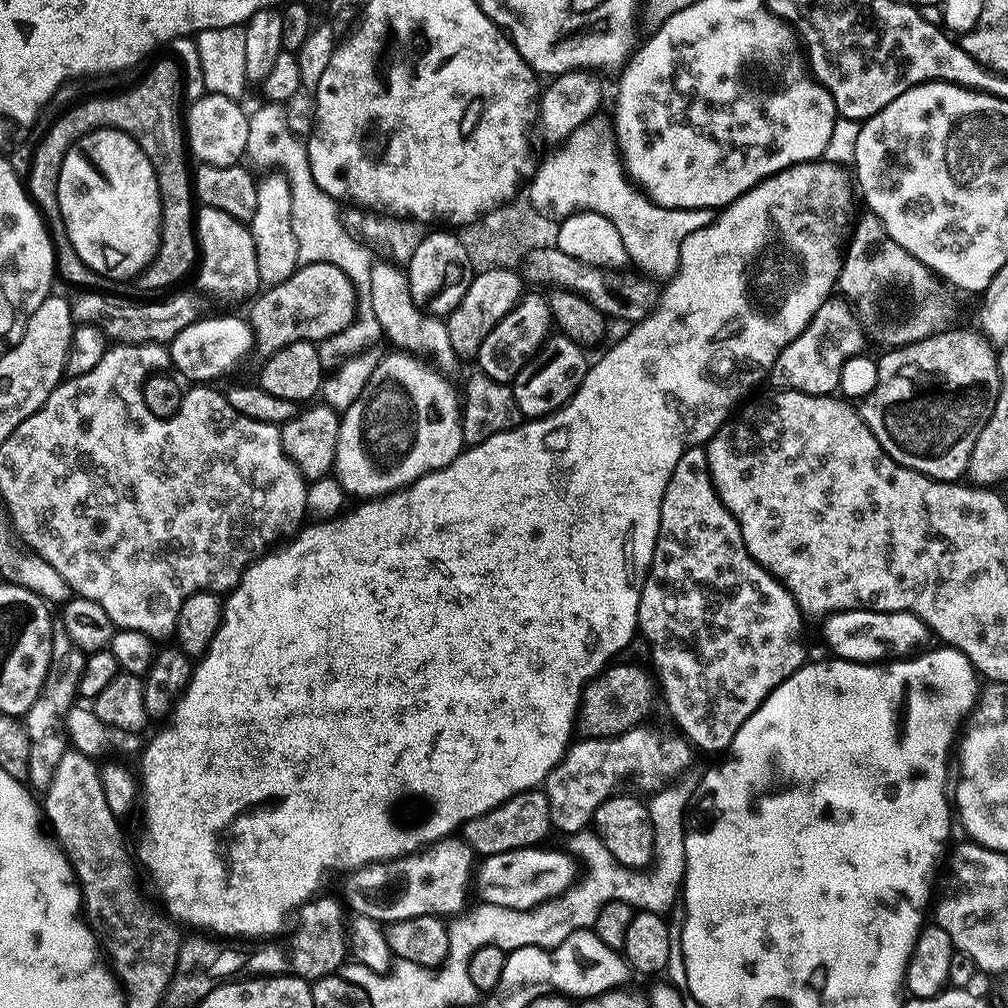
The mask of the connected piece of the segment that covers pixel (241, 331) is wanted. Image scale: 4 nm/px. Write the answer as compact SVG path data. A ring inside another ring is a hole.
M205 315L196 320L182 334L170 342L172 353L171 367L188 382L216 382L219 376L232 372L251 352L254 352L254 337L251 323L247 319L239 320L236 316Z

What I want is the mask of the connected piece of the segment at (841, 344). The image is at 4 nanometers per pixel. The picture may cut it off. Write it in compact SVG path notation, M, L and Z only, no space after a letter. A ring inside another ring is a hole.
M835 298L829 299L812 315L812 320L802 330L802 334L798 334L794 342L790 342L781 350L770 373L773 389L801 392L807 396L831 396L839 389L842 366L850 357L861 355L863 348L860 347L866 344L866 338L860 331L860 324L857 323L853 311L847 303L844 304L839 304Z

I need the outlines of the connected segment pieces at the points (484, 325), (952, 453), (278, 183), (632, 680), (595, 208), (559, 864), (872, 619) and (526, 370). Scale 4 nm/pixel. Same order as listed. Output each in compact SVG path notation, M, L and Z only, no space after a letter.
M494 267L477 271L472 276L472 281L462 302L446 318L450 346L454 346L457 357L475 357L480 351L486 334L490 334L490 330L494 330L494 326L498 326L498 322L502 322L502 318L506 318L506 314L510 314L513 306L520 303L526 292L525 281L522 276L522 281L520 281L520 276L516 272L518 271L511 267Z
M956 326L949 331L939 332L936 336L931 336L926 340L919 340L916 344L908 344L905 348L885 351L883 355L884 357L879 357L878 360L878 382L874 386L874 390L870 390L870 394L859 401L860 417L864 419L866 426L870 426L874 438L878 438L878 442L886 450L886 454L890 454L890 458L897 460L902 467L911 468L913 464L932 464L932 472L936 472L933 480L948 482L948 472L952 472L952 482L959 481L960 477L956 472L960 473L962 477L967 473L970 454L974 450L974 442L978 442L978 434L982 434L982 426L986 426L986 422L992 417L996 395L1000 389L1000 375L996 369L996 356L993 349L979 331L967 332L966 329Z
M268 174L256 185L258 190L258 210L250 222L254 238L254 254L258 258L258 274L264 286L281 284L294 274L300 264L298 258L298 238L294 238L292 225L292 190L283 174Z
M631 662L620 663L605 668L584 693L578 724L582 732L584 728L585 737L620 736L632 728L641 727L652 712L652 703L658 700L657 689L652 689L654 680L647 667Z
M589 119L582 126L575 128L554 156L550 157L536 172L532 185L526 188L526 193L533 208L553 220L562 221L567 216L577 212L597 212L610 222L614 222L614 230L622 237L622 246L628 251L629 261L643 273L654 278L671 278L680 269L680 251L690 234L702 230L714 219L710 208L667 208L656 203L647 192L641 190L630 179L621 157L617 154L618 144L611 131L603 132L595 119Z
M544 847L506 850L506 854L483 857L474 876L474 885L480 891L481 898L512 914L528 914L536 910L532 908L546 903L547 900L558 899L575 882L578 860L567 851L551 852Z
M855 608L849 612L828 614L823 617L822 623L823 643L827 651L842 660L880 662L893 654L910 654L930 636L928 625L923 624L912 612L869 612L867 608Z
M563 334L549 335L539 350L525 360L522 370L512 379L514 402L518 402L521 417L539 418L550 416L563 406L588 373L590 360L584 357L585 349Z

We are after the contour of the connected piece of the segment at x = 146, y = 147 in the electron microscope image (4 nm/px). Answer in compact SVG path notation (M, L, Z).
M175 59L160 60L133 88L125 92L116 92L113 96L96 96L85 104L76 104L69 112L64 112L52 124L52 129L41 138L32 152L32 165L26 175L26 187L32 203L44 217L48 234L52 238L52 248L56 252L56 276L66 283L73 284L76 290L92 290L97 287L98 277L91 272L78 258L70 238L66 234L66 226L62 222L62 214L58 206L58 178L62 170L62 162L70 149L91 132L99 128L113 128L124 132L138 142L140 149L150 158L156 171L156 181L160 191L160 249L156 256L145 266L143 272L135 277L134 284L142 288L152 283L162 272L162 284L171 289L183 278L190 264L198 260L198 241L194 223L194 172L188 168L190 152L186 147L186 132L183 127L176 128L176 92L182 88L182 68Z

